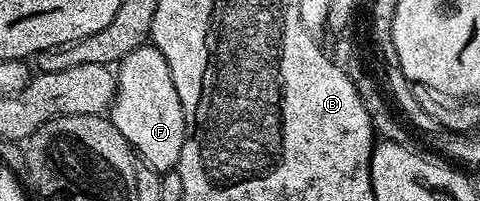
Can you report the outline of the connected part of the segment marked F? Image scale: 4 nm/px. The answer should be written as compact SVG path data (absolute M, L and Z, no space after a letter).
M146 43L124 57L116 66L115 72L117 94L107 110L109 120L115 127L119 127L119 135L127 139L134 154L147 162L155 172L163 174L169 169L177 168L185 142L185 112L183 103L179 103L179 91L175 91L175 82L171 79L171 67L167 67L167 59L163 59L163 55L154 45Z

